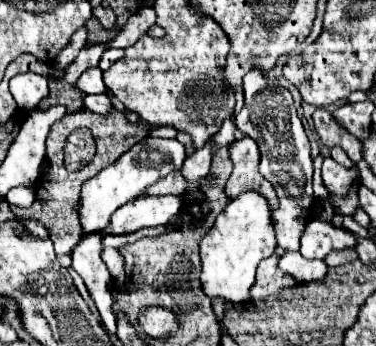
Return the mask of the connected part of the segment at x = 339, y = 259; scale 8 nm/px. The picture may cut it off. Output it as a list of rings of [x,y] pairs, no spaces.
[[[344,249],[344,251],[332,251],[332,253],[328,253],[324,261],[326,261],[330,267],[334,267],[334,265],[352,263],[354,259],[356,259],[356,253],[350,253],[350,249]]]

